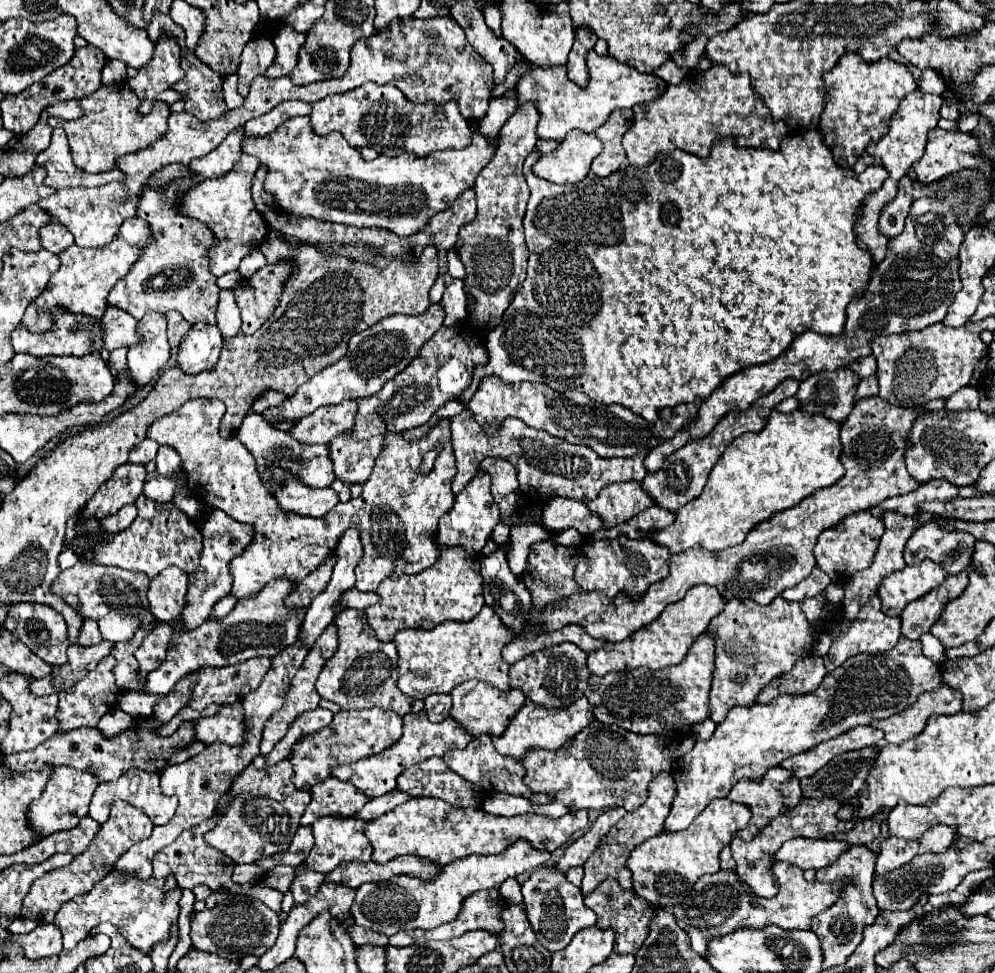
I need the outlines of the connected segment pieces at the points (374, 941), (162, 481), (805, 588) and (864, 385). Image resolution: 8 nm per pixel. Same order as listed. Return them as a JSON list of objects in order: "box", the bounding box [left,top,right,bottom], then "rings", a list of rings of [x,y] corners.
[{"box":[348,923,388,945],"rings":[[[350,923],[348,935],[356,945],[388,945],[388,937],[384,937],[384,935],[380,935],[376,931],[356,927],[356,923]]]},{"box":[144,477,176,503],"rings":[[[152,477],[144,485],[144,495],[148,499],[156,499],[156,503],[168,503],[168,501],[172,501],[174,489],[176,489],[174,481],[170,481],[166,477]]]},{"box":[782,567,832,601],"rings":[[[814,567],[810,577],[800,581],[796,587],[786,589],[782,593],[782,597],[788,601],[802,601],[802,599],[808,599],[808,597],[822,593],[830,583],[832,583],[832,579],[828,579],[828,575],[824,575],[824,571],[820,571],[820,567]]]},{"box":[856,377,878,399],"rings":[[[876,377],[862,379],[860,385],[858,385],[858,391],[856,391],[856,399],[872,397],[872,395],[878,395],[878,381],[876,381]]]}]

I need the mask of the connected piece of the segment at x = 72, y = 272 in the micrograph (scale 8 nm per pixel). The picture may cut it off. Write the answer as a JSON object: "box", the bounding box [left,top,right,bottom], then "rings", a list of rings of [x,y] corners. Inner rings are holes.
{"box":[22,217,152,331],"rings":[[[132,217],[120,225],[120,231],[116,239],[104,247],[78,247],[76,243],[68,247],[68,251],[60,253],[60,269],[56,275],[52,275],[48,287],[28,305],[22,325],[30,331],[48,331],[52,327],[52,317],[46,313],[40,313],[40,309],[52,309],[52,307],[64,307],[72,313],[92,315],[100,319],[104,311],[108,309],[108,293],[110,289],[132,269],[132,263],[140,257],[140,251],[152,241],[152,231],[148,223],[140,217]]]}

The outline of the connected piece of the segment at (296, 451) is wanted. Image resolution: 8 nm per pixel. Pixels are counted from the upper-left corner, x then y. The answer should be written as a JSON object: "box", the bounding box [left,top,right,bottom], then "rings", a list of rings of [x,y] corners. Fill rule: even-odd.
{"box":[236,413,336,491],"rings":[[[250,413],[246,415],[244,423],[240,425],[236,437],[248,447],[248,451],[256,459],[256,467],[260,473],[262,483],[268,487],[268,491],[274,491],[276,485],[270,481],[266,467],[268,465],[278,465],[282,469],[292,471],[296,477],[300,477],[306,485],[310,487],[330,487],[330,483],[336,479],[332,471],[332,459],[328,459],[328,445],[302,445],[302,443],[292,443],[292,437],[286,431],[274,429],[262,415]]]}

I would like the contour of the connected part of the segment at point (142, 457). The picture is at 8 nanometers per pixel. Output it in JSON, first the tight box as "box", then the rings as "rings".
{"box":[128,439,158,465],"rings":[[[144,439],[142,443],[138,443],[136,447],[132,447],[132,451],[128,453],[128,461],[136,463],[136,465],[146,465],[148,461],[152,461],[158,453],[158,443],[152,439]]]}

